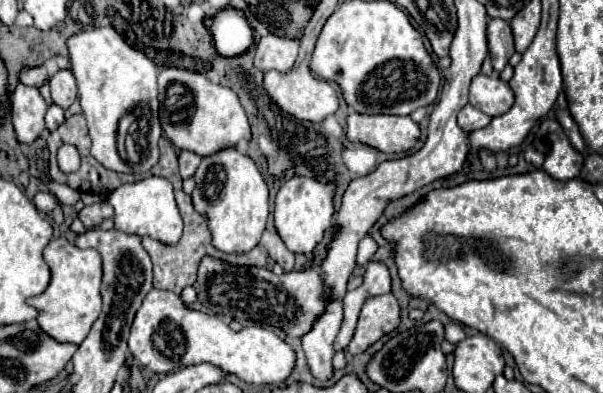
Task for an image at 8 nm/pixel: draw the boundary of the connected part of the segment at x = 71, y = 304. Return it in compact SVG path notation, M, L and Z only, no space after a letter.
M59 237L45 247L43 259L51 269L51 283L41 295L31 297L27 303L39 309L37 321L47 335L61 343L79 345L101 313L101 255L95 249L83 251L65 237Z

